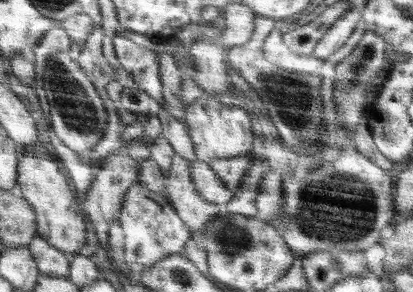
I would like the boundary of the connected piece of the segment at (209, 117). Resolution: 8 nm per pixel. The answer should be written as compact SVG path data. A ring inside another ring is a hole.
M201 98L185 107L181 119L188 128L193 141L197 161L210 164L213 160L245 157L252 151L255 134L253 116L243 107L223 105L216 98Z

